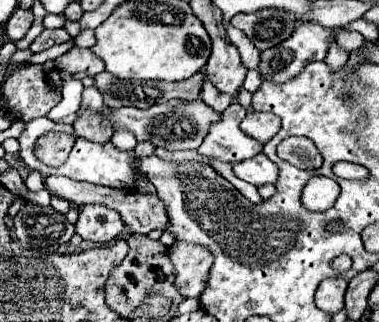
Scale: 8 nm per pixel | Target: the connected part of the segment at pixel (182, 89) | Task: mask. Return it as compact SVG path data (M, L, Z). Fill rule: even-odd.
M100 72L94 76L94 84L104 96L106 106L134 106L134 108L150 108L158 102L176 100L196 100L204 74L198 72L184 82L160 82L160 80L120 80L108 72Z

